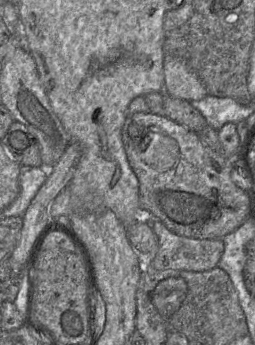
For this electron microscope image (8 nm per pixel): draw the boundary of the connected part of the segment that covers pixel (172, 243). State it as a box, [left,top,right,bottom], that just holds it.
[144,219,224,272]

